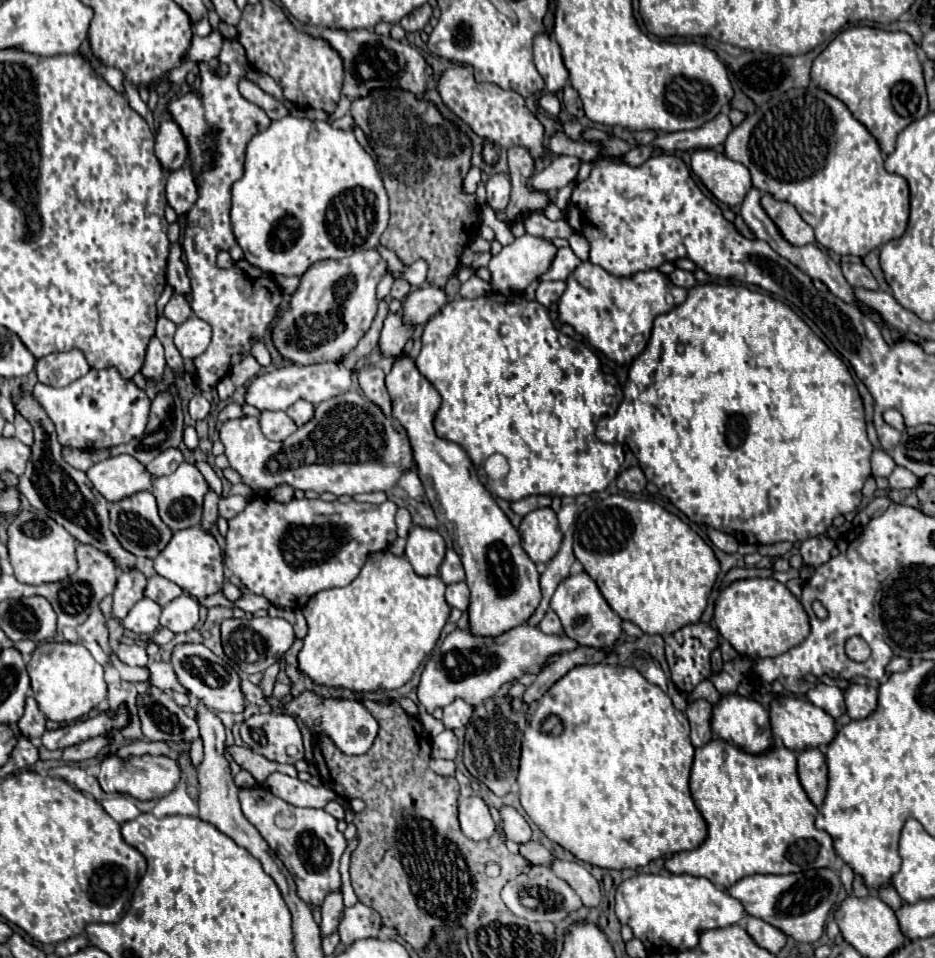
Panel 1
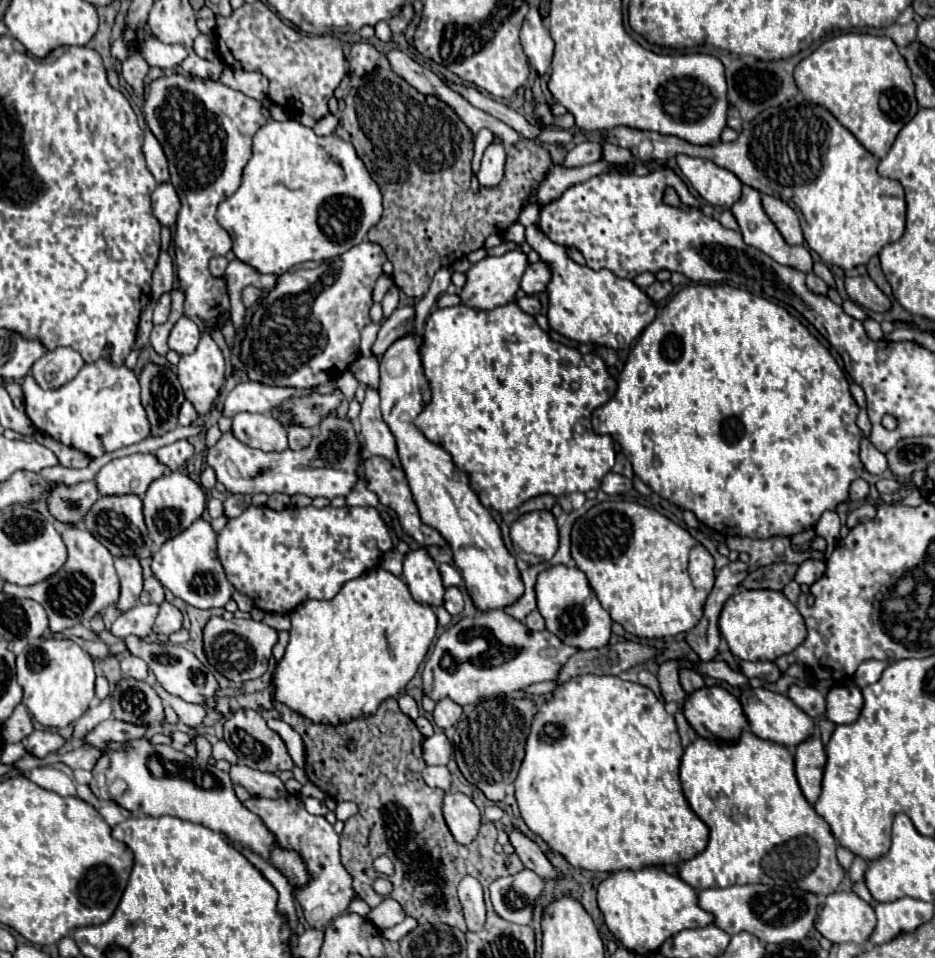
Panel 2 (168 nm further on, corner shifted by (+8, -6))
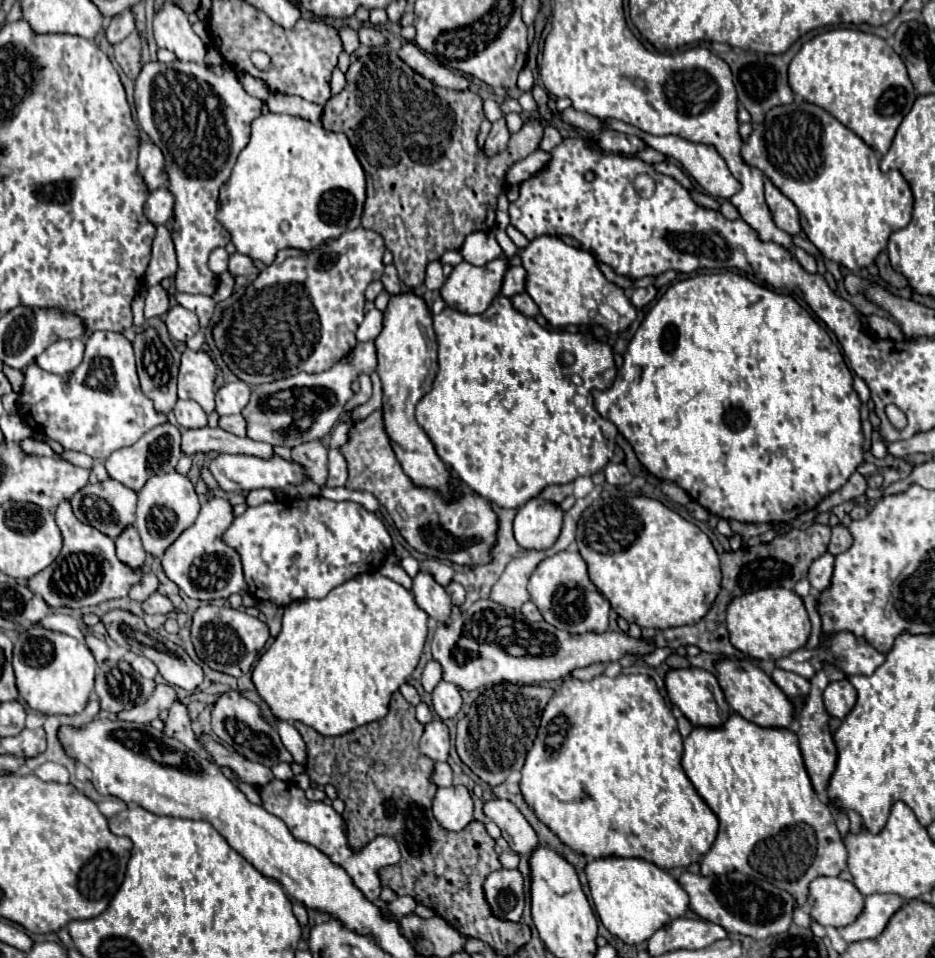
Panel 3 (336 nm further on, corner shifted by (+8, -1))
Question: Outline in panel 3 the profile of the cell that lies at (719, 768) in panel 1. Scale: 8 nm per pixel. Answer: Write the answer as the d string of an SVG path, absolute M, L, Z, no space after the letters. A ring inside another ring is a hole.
M730 713L722 727L692 729L683 741L682 767L720 819L718 837L700 861L702 875L738 871L768 879L804 905L812 879L846 869L846 847L830 807L814 793L794 731L760 727Z

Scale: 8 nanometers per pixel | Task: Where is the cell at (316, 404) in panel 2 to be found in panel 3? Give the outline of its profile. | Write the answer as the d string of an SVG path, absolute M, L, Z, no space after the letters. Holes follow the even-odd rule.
M368 341L358 343L354 347L354 355L348 363L336 363L324 373L316 375L298 373L266 385L254 385L250 403L242 411L242 417L246 417L248 423L246 437L270 443L272 447L276 445L294 447L306 441L322 439L338 423L346 401L354 395L352 383L358 379L358 375L360 373L370 375L374 371L376 371L376 347L374 341Z

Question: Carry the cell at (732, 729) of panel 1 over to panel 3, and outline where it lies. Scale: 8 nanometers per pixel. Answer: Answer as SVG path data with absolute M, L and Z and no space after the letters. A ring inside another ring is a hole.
M686 667L686 669L670 669L666 673L666 691L670 701L688 717L692 725L704 725L704 727L720 727L728 719L728 703L724 699L724 693L716 681L716 677L710 671Z

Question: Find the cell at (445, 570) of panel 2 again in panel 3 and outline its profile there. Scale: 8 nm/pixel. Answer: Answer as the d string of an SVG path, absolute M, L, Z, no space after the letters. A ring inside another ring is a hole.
M424 559L424 561L420 561L420 569L424 573L430 573L434 577L434 581L438 581L442 587L446 587L452 581L452 577L454 577L452 567L444 565L438 559Z

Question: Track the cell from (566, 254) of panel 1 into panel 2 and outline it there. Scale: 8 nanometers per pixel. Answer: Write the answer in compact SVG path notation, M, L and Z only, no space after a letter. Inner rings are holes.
M538 260L538 262L534 262L534 264L528 266L528 270L526 270L526 274L524 274L522 282L520 282L520 288L526 294L530 294L530 296L532 294L542 294L546 290L546 286L548 286L550 278L552 278L550 264Z

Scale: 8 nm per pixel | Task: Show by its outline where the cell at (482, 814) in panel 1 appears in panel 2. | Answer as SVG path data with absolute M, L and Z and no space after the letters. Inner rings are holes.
M446 794L444 798L444 818L458 844L466 846L474 842L480 830L480 810L466 794Z

